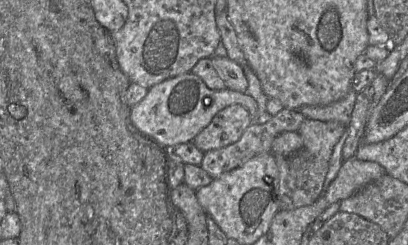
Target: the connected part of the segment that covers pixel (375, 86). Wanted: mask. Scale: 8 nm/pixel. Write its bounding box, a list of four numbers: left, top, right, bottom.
[342,73,389,161]

